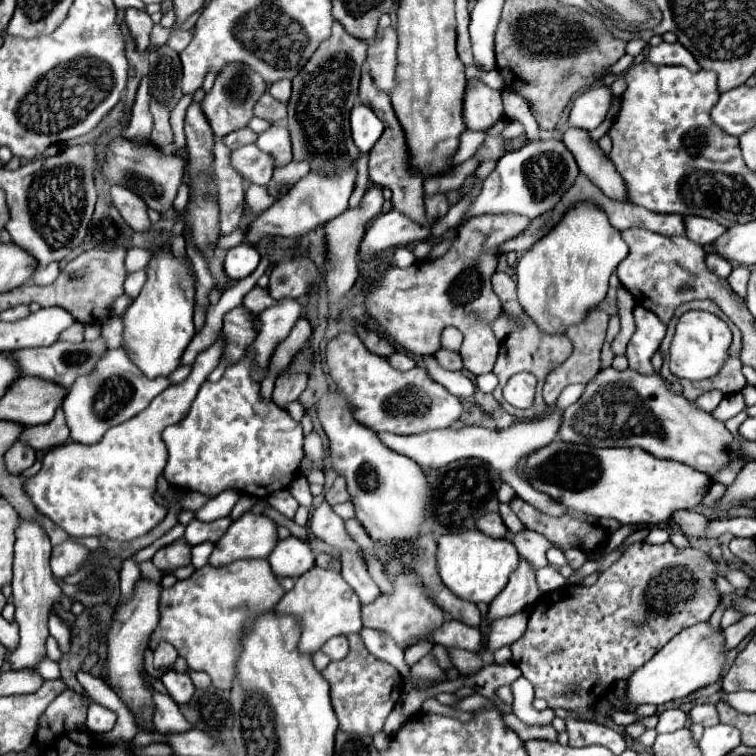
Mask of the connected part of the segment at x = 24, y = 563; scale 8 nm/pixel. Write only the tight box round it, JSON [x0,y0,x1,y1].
[10,520,62,670]

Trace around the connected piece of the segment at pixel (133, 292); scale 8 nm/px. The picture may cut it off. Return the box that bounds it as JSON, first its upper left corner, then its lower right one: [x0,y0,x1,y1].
[124,270,146,300]

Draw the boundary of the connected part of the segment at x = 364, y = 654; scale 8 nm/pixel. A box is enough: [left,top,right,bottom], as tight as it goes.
[322,634,404,736]

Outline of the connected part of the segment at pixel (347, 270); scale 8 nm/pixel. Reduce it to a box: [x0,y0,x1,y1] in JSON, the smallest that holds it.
[326,186,382,304]

